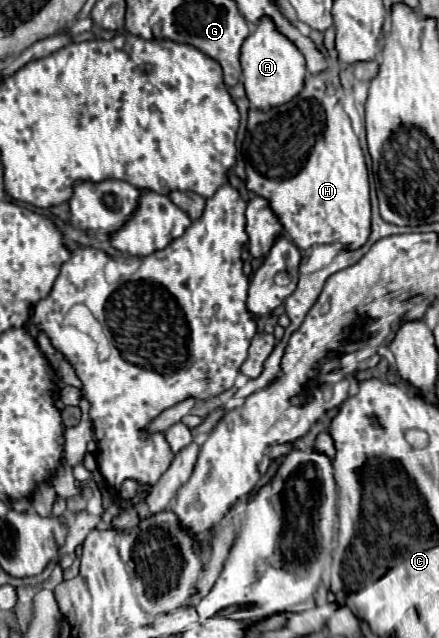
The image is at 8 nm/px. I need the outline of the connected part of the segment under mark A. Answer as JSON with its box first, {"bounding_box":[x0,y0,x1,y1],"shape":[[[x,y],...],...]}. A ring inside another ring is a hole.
{"bounding_box":[241,19,305,111],"shape":[[[261,19],[261,23],[257,23],[253,33],[245,39],[241,47],[241,67],[247,99],[259,111],[269,111],[273,107],[289,103],[301,93],[305,85],[305,57],[293,43],[289,43],[289,39],[277,33],[269,19]]]}

